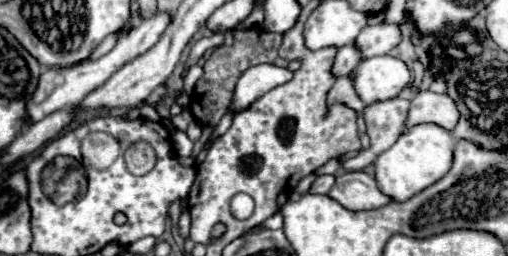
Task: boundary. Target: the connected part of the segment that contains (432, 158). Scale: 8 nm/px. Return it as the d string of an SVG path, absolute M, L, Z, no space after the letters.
M433 123L411 127L397 139L397 143L391 149L387 149L375 159L375 181L379 191L383 191L387 197L399 203L411 199L419 191L439 181L451 169L453 149L455 137L443 127Z

